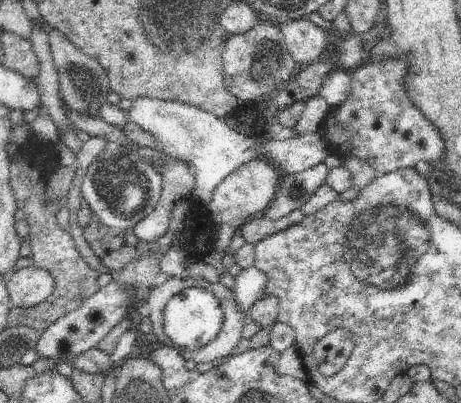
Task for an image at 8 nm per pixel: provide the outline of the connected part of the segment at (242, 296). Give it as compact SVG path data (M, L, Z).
M254 265L243 268L240 274L235 276L233 293L239 304L239 309L242 310L244 314L247 314L247 310L258 299L266 296L263 292L266 281L266 275Z

